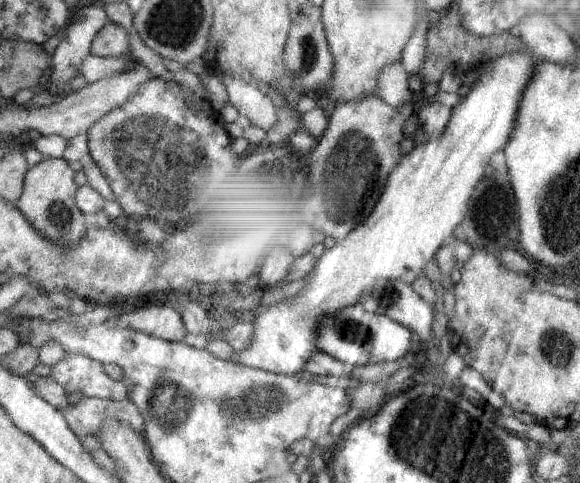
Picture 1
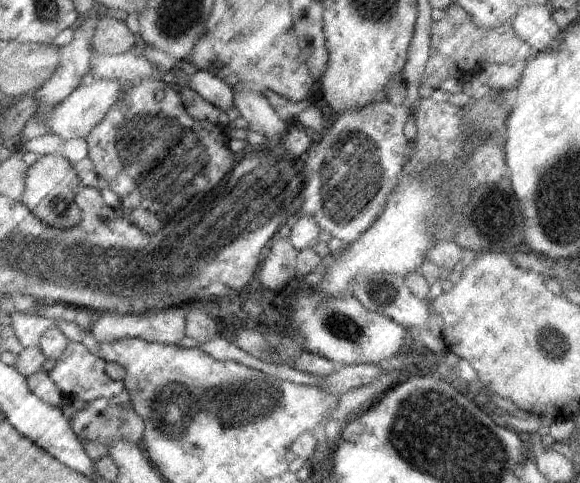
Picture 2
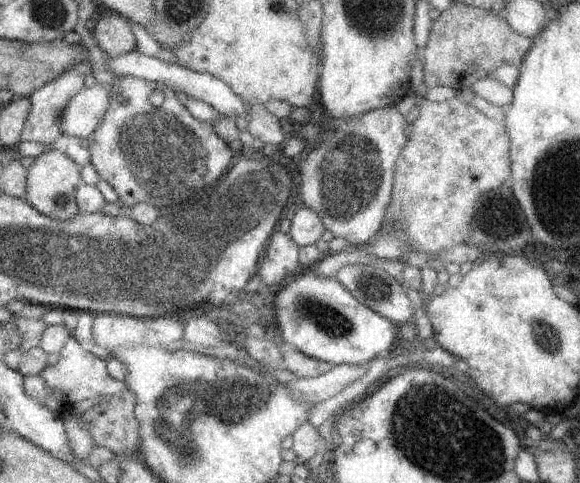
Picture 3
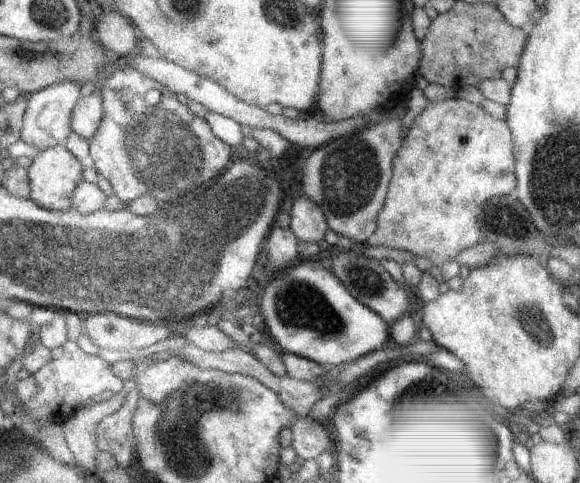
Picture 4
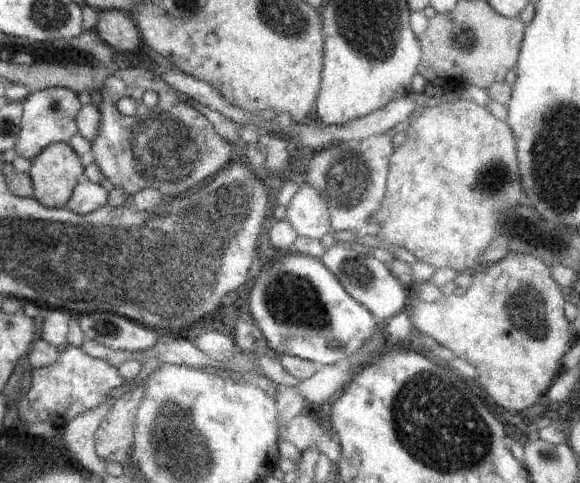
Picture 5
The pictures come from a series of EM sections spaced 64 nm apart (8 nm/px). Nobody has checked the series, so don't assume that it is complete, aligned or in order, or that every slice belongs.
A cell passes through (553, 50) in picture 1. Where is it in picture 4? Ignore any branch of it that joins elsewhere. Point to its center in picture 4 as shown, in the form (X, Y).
(519, 10)

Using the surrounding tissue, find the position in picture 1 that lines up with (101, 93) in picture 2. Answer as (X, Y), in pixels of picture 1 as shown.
(101, 93)

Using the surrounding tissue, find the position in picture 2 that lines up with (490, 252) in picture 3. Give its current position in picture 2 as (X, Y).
(490, 252)

